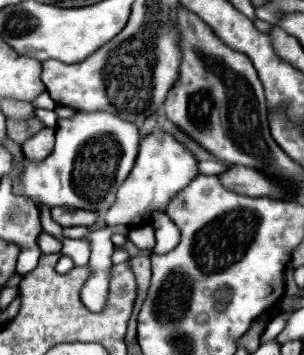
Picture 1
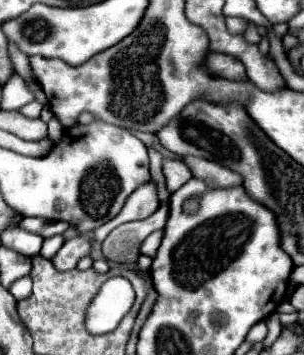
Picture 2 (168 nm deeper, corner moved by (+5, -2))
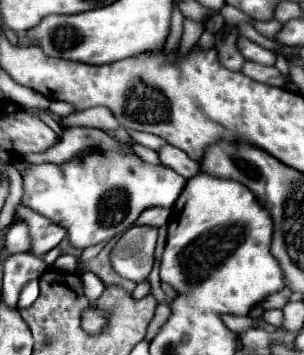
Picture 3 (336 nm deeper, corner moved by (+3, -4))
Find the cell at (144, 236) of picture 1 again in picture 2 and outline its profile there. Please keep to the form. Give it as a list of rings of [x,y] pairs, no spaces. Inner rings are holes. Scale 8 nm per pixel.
[[[159,230],[159,232],[153,232],[151,236],[147,236],[147,238],[143,240],[139,252],[141,252],[141,254],[147,254],[147,256],[153,258],[155,252],[157,252],[157,248],[159,248],[159,244],[161,244],[161,236],[163,236],[161,230]]]

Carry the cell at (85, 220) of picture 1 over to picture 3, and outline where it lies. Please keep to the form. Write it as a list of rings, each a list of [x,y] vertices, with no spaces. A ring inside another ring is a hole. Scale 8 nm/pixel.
[[[19,206],[17,208],[17,216],[23,218],[27,222],[27,226],[29,226],[29,236],[31,236],[29,252],[33,256],[45,256],[65,236],[65,228],[53,224],[49,218],[43,218],[41,214],[33,212],[27,206]]]

